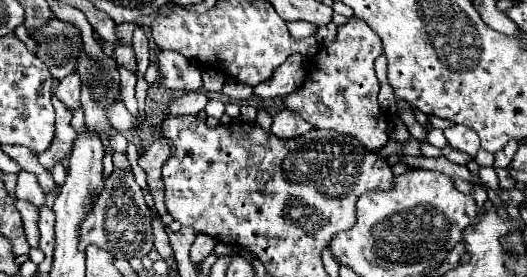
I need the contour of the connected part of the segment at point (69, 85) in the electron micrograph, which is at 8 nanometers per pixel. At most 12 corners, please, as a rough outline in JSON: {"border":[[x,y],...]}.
{"border":[[71,73],[57,87],[57,97],[77,109],[81,77]]}

